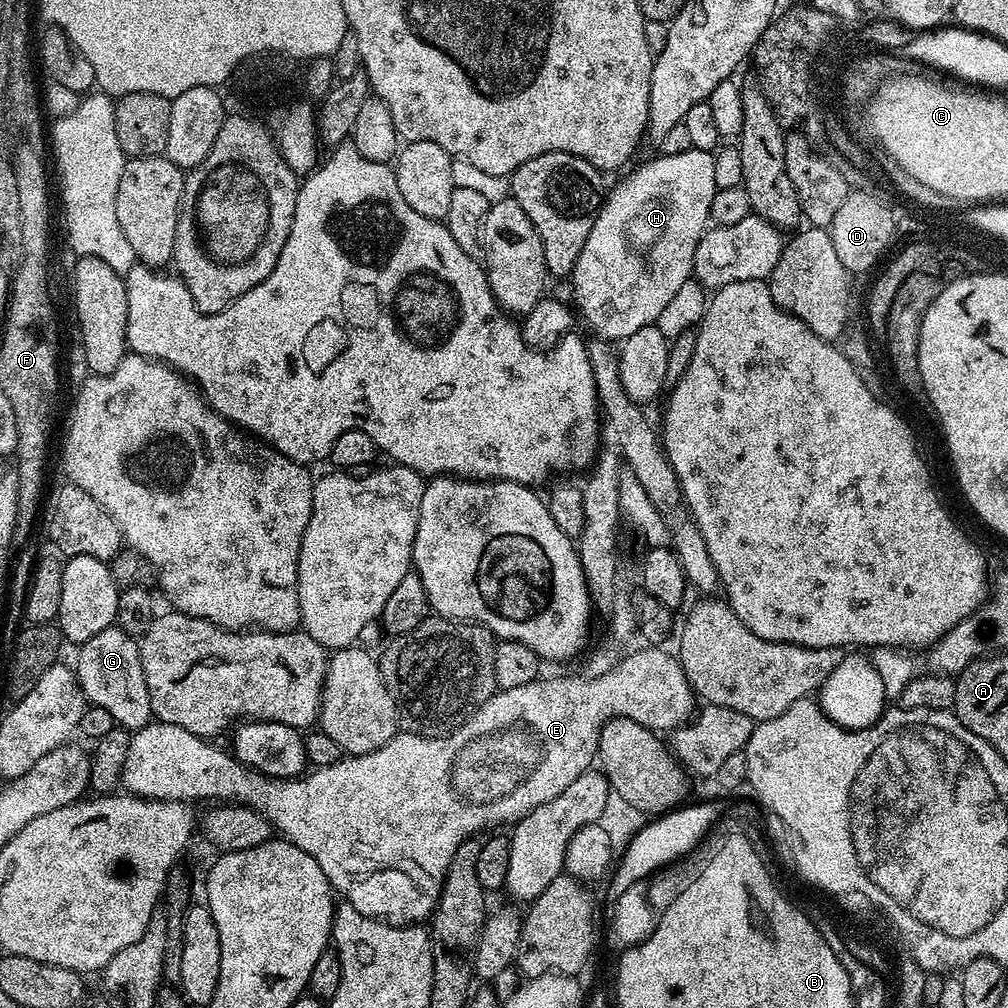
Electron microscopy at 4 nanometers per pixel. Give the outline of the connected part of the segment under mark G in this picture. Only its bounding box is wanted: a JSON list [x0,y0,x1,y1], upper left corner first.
[74,626,153,732]

